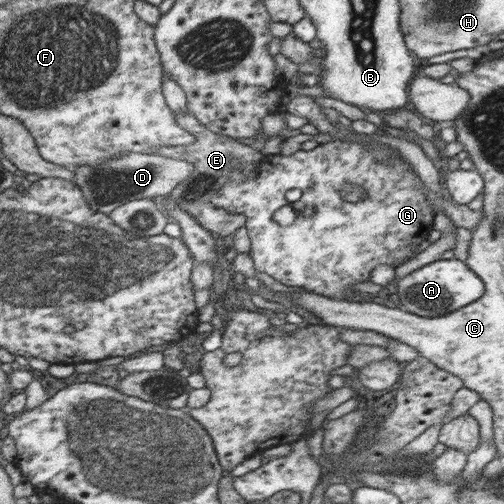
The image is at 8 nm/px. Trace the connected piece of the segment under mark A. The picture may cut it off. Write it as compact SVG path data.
M440 259L427 265L418 266L414 272L401 278L398 283L398 296L405 310L418 316L439 317L482 298L485 283L478 278L465 261Z

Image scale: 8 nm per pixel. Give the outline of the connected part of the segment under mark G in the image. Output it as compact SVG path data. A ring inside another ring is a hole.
M334 139L309 151L299 149L289 156L264 155L253 172L237 168L228 184L209 191L208 198L217 206L217 211L245 215L244 225L251 240L250 254L257 272L266 272L286 286L340 299L353 294L352 284L369 281L370 272L379 264L399 267L426 245L436 210L428 202L422 184L418 173L401 156L383 163L375 159L368 145ZM292 189L301 190L304 195L293 204L299 214L294 224L280 226L272 217L278 208L288 204L285 194ZM306 206L315 210L308 218L303 214Z

